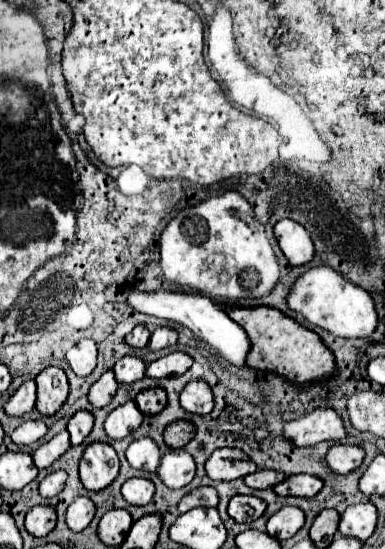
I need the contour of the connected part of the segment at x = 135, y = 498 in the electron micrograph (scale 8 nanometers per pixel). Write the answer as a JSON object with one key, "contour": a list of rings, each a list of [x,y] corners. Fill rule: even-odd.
{"contour":[[[132,477],[122,485],[122,495],[132,505],[146,505],[154,495],[154,483],[144,477]]]}

